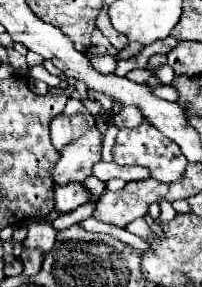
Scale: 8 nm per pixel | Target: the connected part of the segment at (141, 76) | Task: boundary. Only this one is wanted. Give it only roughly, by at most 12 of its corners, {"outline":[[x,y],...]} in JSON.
{"outline":[[134,69],[126,77],[138,84],[158,86],[160,80],[147,69]]}

